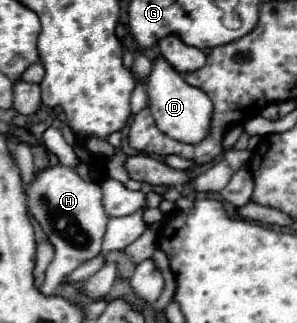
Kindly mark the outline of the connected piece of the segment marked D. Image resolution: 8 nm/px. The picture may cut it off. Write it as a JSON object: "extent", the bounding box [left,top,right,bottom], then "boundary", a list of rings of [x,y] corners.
{"extent":[146,59,212,143],"boundary":[[[158,59],[152,67],[152,73],[146,81],[148,87],[148,99],[150,99],[150,111],[152,117],[156,121],[156,125],[160,127],[162,133],[166,133],[168,137],[182,141],[182,143],[200,143],[208,133],[210,133],[210,121],[212,121],[212,101],[210,97],[200,91],[198,87],[192,87],[184,81],[184,77],[168,67],[168,63],[164,59]]]}

